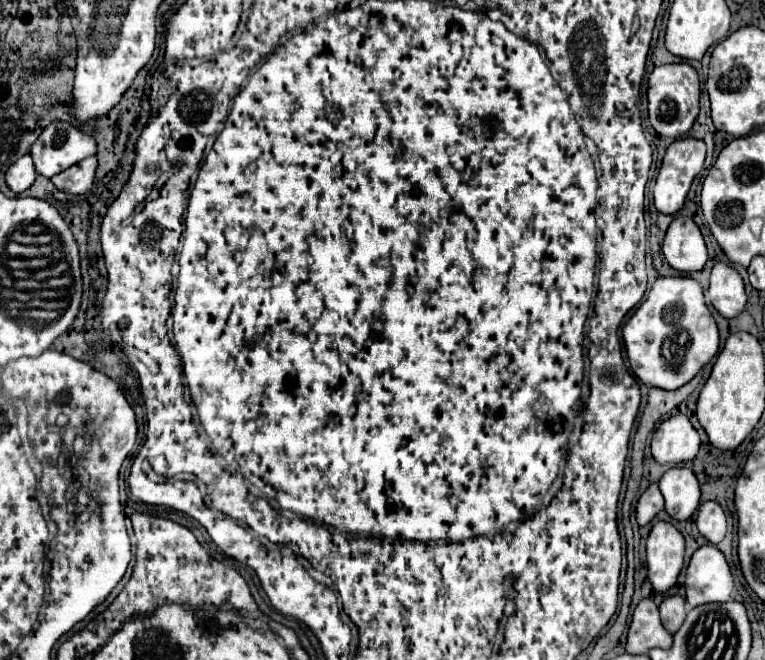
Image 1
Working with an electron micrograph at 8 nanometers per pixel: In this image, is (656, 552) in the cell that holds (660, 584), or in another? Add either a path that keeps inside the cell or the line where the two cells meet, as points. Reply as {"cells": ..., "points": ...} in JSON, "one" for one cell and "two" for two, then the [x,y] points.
{"cells":"one","points":[[661,568]]}

